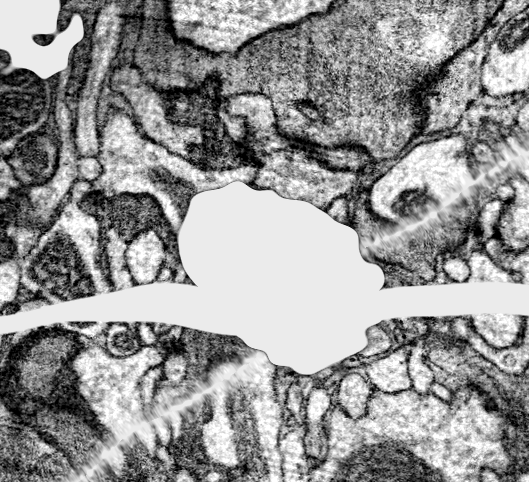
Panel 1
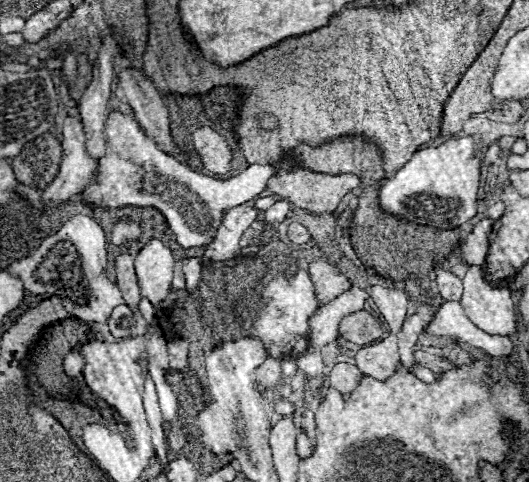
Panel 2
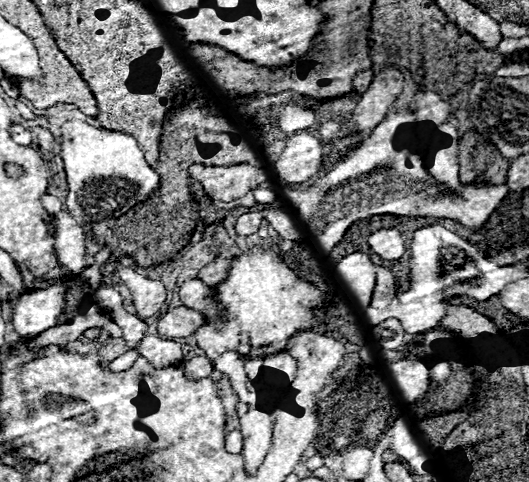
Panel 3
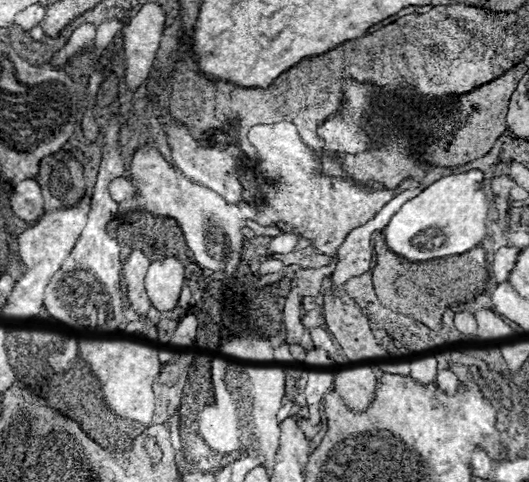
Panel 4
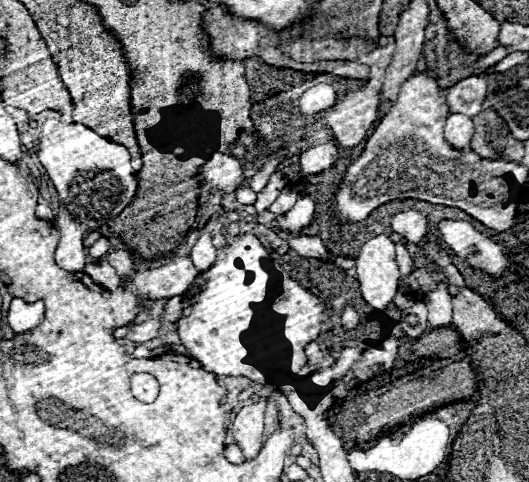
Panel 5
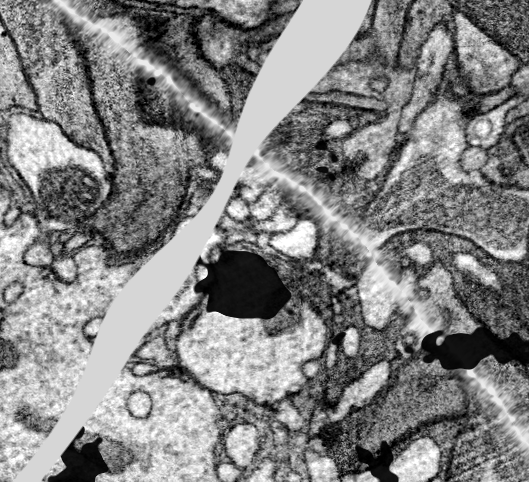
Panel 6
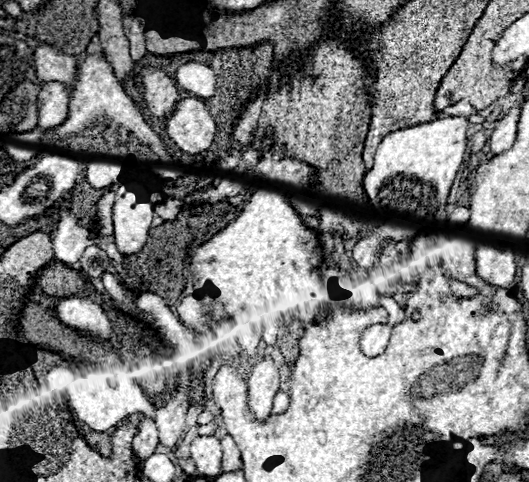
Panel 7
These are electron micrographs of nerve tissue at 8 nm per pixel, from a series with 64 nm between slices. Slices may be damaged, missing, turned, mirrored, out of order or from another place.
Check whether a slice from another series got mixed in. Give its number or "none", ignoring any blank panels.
none

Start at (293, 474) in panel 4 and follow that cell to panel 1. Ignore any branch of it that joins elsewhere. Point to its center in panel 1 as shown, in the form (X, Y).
(298, 467)

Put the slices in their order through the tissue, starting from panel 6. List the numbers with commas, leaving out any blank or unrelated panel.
6, 5, 7, 3, 2, 1, 4

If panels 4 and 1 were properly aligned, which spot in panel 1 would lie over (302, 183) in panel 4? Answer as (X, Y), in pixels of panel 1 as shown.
(279, 154)

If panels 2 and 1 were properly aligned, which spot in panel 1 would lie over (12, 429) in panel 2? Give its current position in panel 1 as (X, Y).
(7, 445)

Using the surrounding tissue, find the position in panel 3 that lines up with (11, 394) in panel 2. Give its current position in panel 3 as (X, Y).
(504, 402)

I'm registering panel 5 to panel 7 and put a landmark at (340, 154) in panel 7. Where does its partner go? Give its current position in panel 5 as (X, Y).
(165, 162)

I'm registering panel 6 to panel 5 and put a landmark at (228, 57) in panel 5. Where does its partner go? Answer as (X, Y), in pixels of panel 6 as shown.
(207, 71)

